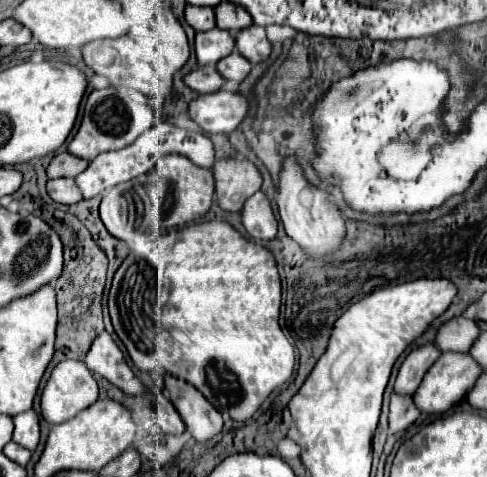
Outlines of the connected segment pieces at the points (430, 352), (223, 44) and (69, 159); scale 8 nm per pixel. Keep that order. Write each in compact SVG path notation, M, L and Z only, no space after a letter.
M433 343L411 351L399 367L397 381L395 381L395 393L413 395L417 391L423 375L429 371L429 367L437 361L439 355L441 355L441 351Z
M215 27L211 31L203 31L195 35L195 57L199 67L221 61L233 49L235 49L235 39L231 37L229 31Z
M69 151L57 153L49 167L47 167L47 177L55 179L55 177L77 177L81 171L85 171L85 167L89 165L89 161L71 155Z

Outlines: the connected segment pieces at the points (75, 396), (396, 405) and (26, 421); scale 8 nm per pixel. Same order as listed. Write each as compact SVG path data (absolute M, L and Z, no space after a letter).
M65 359L53 369L53 373L43 389L41 413L47 419L47 423L57 425L57 423L65 423L65 421L73 419L77 413L81 413L83 409L87 409L95 401L97 401L97 381L93 379L91 371L85 367L83 361Z
M391 395L391 411L389 411L389 431L399 433L405 431L419 417L419 409L415 409L411 397Z
M27 411L27 413L15 415L13 423L15 423L13 441L23 445L29 451L35 451L39 443L39 415L35 411Z

